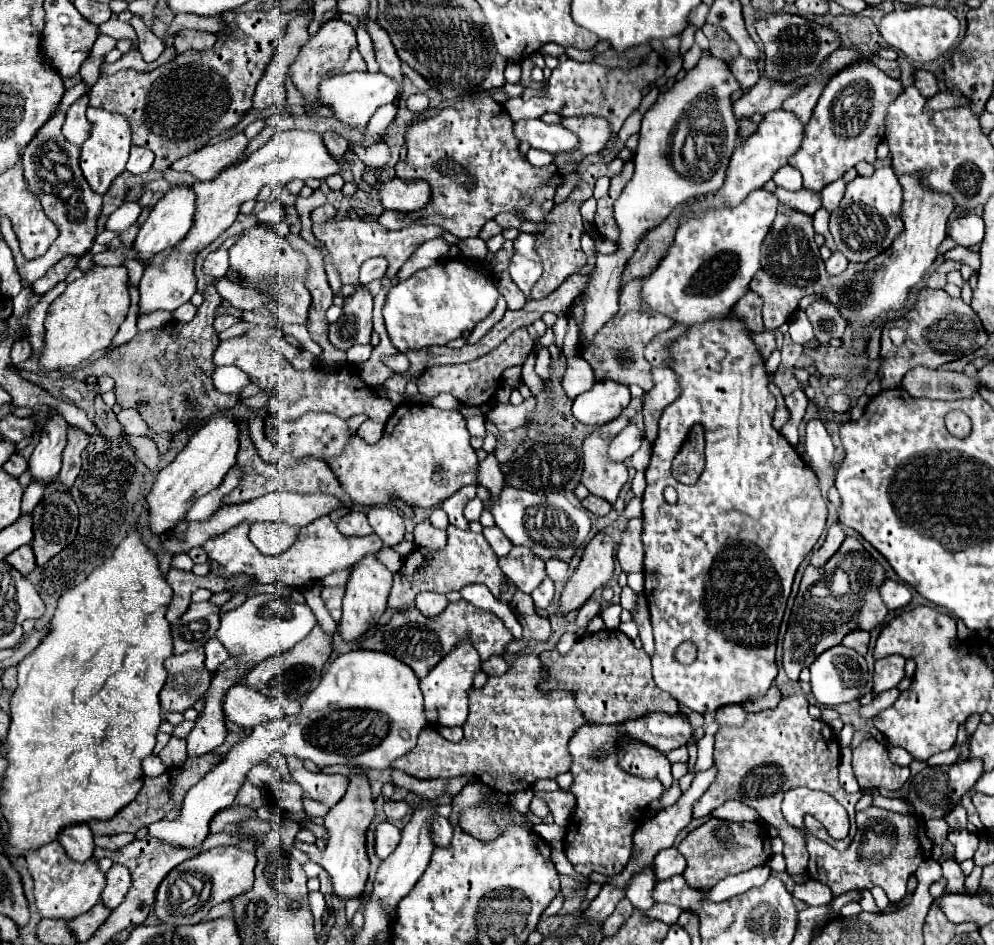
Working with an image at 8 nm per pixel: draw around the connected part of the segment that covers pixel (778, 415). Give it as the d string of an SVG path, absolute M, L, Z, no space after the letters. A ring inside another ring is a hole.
M773 382L769 384L769 390L771 390L771 394L775 394L775 398L777 398L777 410L775 410L775 416L773 416L773 428L775 428L775 430L781 430L781 428L787 424L787 420L789 420L789 412L787 412L787 408L785 408L783 394L779 392L779 388L777 388Z

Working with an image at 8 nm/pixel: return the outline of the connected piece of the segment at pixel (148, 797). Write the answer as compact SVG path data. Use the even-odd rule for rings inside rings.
M209 754L209 756L203 756L201 762L199 760L187 760L185 762L185 768L175 768L171 770L171 776L169 772L157 776L157 778L145 778L143 780L143 788L137 796L137 800L133 800L133 804L127 804L113 820L107 820L107 822L97 822L93 820L93 824L89 826L93 830L93 834L101 834L101 836L113 836L113 834L121 834L121 832L137 832L139 828L143 826L149 826L157 820L163 820L173 808L181 808L183 804L183 796L185 792L195 784L199 782L199 774L201 778L205 776L205 768L209 768L209 760L217 760L217 754Z

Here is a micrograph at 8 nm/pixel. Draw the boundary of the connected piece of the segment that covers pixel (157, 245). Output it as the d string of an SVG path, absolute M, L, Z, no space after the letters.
M173 186L171 192L167 192L157 206L153 208L153 212L149 214L147 222L141 226L135 242L133 242L133 250L137 252L137 262L141 262L143 266L151 262L151 258L167 248L173 248L175 244L181 242L181 238L185 238L185 234L191 228L193 222L193 208L195 208L195 192L189 186Z

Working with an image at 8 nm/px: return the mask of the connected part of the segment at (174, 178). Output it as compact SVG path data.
M171 168L165 170L165 174L163 176L169 184L193 184L193 182L197 182L197 178L193 178L193 176L189 176L187 172L175 172L175 170L171 170Z

